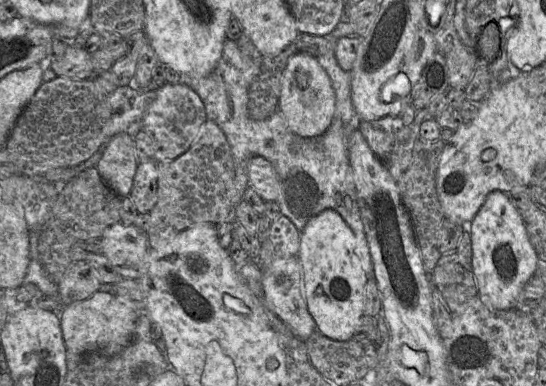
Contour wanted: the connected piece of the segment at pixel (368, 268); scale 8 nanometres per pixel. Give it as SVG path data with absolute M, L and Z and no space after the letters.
M299 33L302 42L323 41L316 50L316 59L330 78L335 92L335 113L328 130L319 137L303 138L293 133L282 114L277 111L264 120L253 120L248 115L248 91L252 81L260 72L255 64L243 54L235 41L224 42L222 56L214 70L205 77L194 78L181 75L181 83L191 87L202 100L207 119L213 121L225 134L231 148L235 177L229 193L234 214L237 205L243 201L248 187L247 167L253 156L262 156L275 168L280 195L276 201L282 215L288 217L302 232L308 222L327 209L335 210L351 228L356 239L356 252L364 271L373 277L373 264L364 231L353 171L348 156L348 139L358 128L360 119L351 98L349 73L343 70L334 56L336 40L330 35L313 36Z

